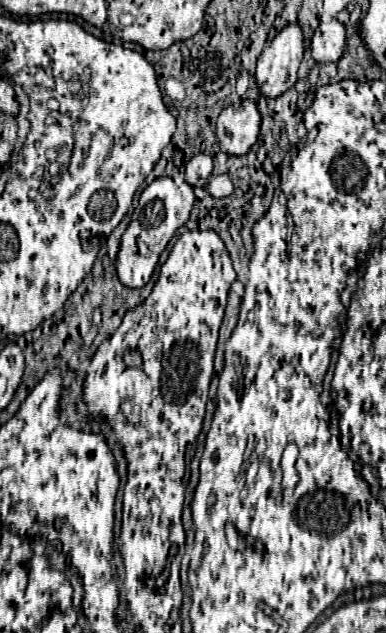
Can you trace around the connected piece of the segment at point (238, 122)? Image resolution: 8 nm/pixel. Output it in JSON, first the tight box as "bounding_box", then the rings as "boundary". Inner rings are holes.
{"bounding_box":[217,99,261,155],"boundary":[[[241,99],[221,111],[217,119],[217,139],[229,155],[245,155],[257,141],[261,129],[261,113],[257,103]]]}

